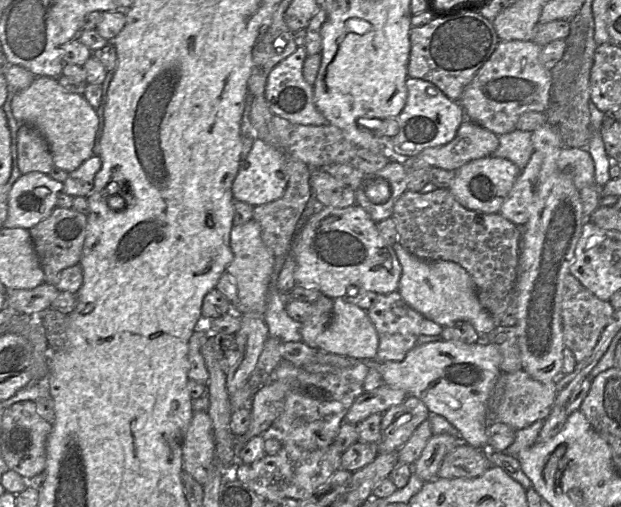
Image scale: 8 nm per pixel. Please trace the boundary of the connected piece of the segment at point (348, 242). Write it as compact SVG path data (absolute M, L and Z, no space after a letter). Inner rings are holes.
M359 205L345 208L320 206L297 232L293 240L293 255L296 261L294 271L296 284L317 289L332 299L348 296L352 288L379 295L398 291L402 273L398 257L393 247L388 245L379 234L377 223Z

